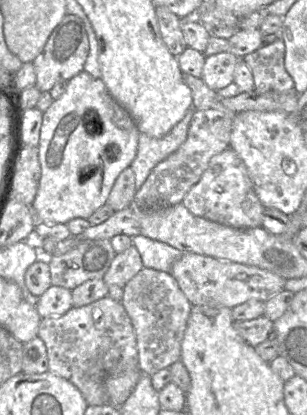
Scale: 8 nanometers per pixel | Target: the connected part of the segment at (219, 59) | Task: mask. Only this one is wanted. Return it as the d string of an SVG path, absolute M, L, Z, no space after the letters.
M220 52L207 56L201 79L212 90L220 90L234 80L234 69L239 58L230 52Z

